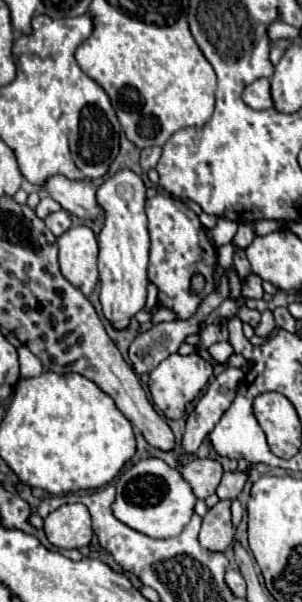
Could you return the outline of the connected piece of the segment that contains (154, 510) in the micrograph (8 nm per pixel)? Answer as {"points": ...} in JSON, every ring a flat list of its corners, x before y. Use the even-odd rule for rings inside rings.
{"points":[[146,457,120,473,116,481,116,499,112,503,112,513,124,525,156,539,166,539,178,535,184,525,188,525,194,515,196,497,190,485,182,479,178,469,168,467,158,457]]}

